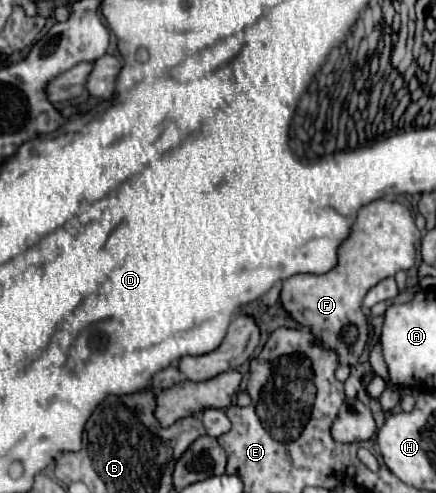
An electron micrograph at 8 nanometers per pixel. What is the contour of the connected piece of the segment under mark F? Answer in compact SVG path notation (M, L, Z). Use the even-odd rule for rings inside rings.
M374 200L360 208L358 218L352 226L350 236L338 248L338 264L322 274L296 274L290 276L284 286L280 300L284 308L292 314L296 322L310 328L316 338L322 338L324 344L340 356L344 364L360 362L360 354L368 340L368 322L362 314L362 298L366 292L376 286L380 280L394 276L398 270L408 270L416 260L416 242L420 240L420 230L414 224L410 210L404 204ZM354 324L358 328L358 338L354 344L348 344L342 328Z

